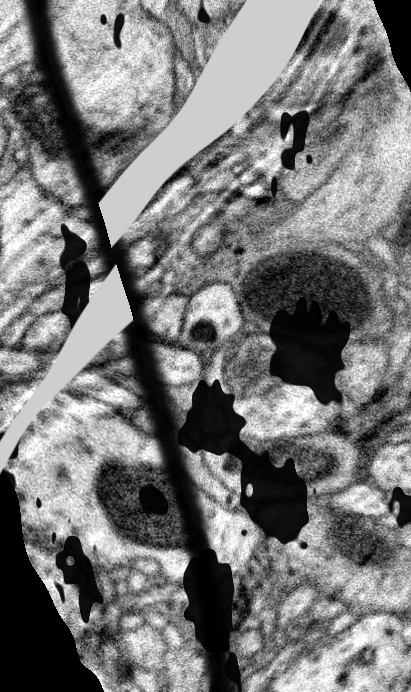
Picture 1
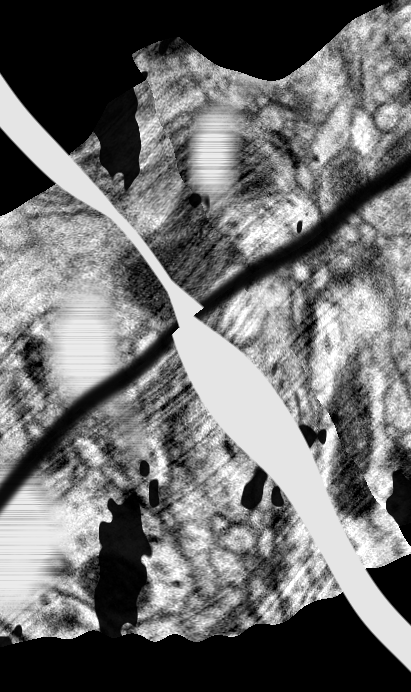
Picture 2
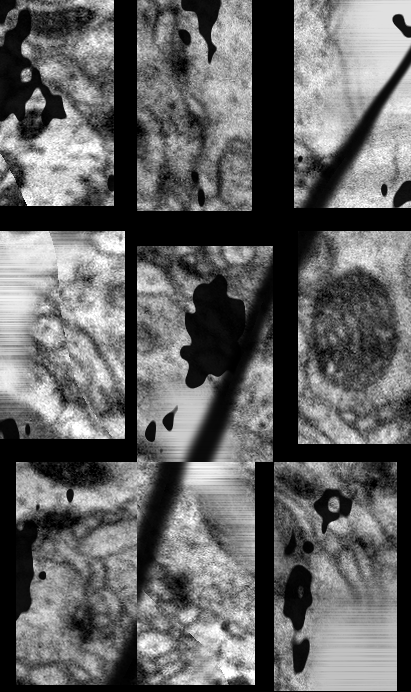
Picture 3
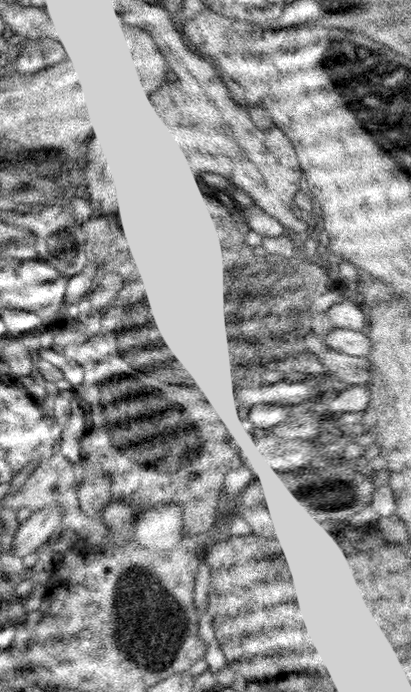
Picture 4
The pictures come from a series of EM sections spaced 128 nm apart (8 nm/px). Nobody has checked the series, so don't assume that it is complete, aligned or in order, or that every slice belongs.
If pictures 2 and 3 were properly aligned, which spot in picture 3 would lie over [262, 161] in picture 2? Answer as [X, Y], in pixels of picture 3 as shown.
[350, 369]

